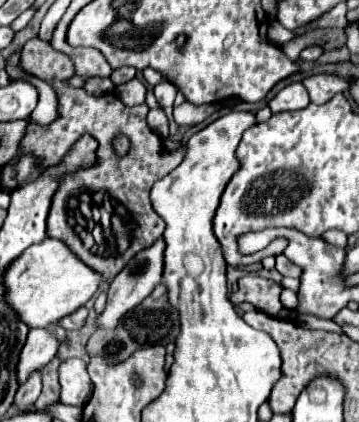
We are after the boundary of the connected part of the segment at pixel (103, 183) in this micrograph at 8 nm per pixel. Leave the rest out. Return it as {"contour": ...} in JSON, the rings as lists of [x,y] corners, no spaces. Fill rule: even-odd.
{"contour":[[[40,38],[26,42],[20,54],[20,66],[24,72],[48,82],[58,98],[58,116],[54,122],[40,126],[28,120],[26,136],[18,148],[20,154],[34,152],[34,156],[42,160],[42,172],[46,172],[62,162],[64,154],[70,152],[72,144],[76,144],[80,136],[90,134],[98,140],[96,162],[90,168],[82,168],[60,178],[58,192],[54,194],[48,212],[48,236],[62,240],[68,248],[74,248],[74,254],[80,256],[84,264],[100,272],[104,280],[110,280],[136,256],[138,250],[152,246],[164,234],[166,224],[150,204],[150,188],[184,160],[186,150],[180,146],[176,152],[166,152],[162,138],[146,124],[146,104],[128,108],[112,92],[92,96],[86,90],[72,88],[68,84],[74,76],[72,60]],[[116,134],[126,134],[132,142],[132,150],[124,160],[118,160],[110,146]]]}

